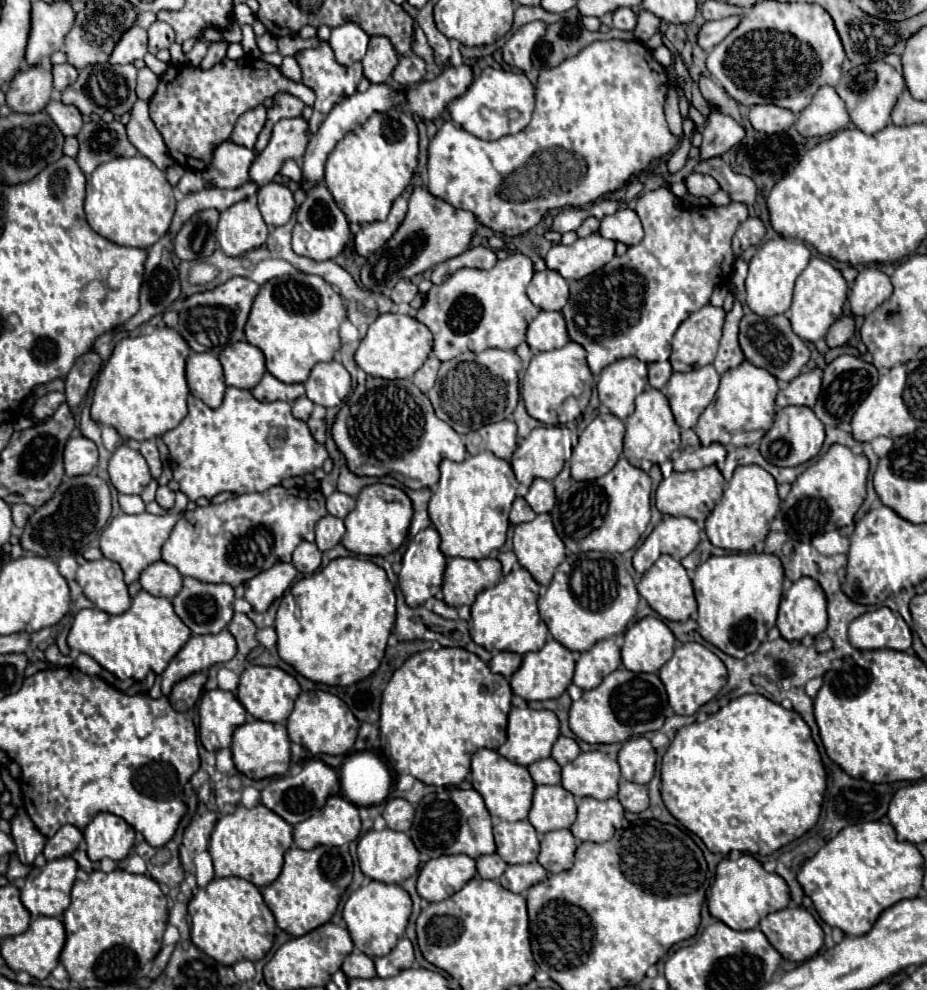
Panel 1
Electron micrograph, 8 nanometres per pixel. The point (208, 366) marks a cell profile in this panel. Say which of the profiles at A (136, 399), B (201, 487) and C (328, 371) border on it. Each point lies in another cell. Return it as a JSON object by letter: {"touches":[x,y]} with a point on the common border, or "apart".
{"A":{"touches":[185,373]},"B":{"touches":[205,403]},"C":"apart"}

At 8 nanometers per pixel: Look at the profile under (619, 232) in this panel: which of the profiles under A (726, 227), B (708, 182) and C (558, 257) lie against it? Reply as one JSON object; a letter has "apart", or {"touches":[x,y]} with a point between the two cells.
{"A":{"touches":[642,228]},"B":"apart","C":{"touches":[606,237]}}

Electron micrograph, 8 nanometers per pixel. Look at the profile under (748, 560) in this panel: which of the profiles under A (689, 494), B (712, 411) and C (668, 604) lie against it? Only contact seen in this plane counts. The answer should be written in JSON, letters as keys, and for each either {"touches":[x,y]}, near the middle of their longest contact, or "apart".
{"A":"apart","B":"apart","C":{"touches":[694,595]}}

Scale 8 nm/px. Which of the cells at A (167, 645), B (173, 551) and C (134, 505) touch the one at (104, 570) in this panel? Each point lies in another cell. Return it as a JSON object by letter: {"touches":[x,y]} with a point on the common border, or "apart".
{"A":{"touches":[112,613]},"B":"apart","C":"apart"}

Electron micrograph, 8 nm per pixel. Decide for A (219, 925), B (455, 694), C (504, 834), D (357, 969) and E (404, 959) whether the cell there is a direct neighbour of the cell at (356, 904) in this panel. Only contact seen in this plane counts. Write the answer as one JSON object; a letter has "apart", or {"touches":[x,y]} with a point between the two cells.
{"A":"apart","B":"apart","C":"apart","D":{"touches":[364,953]},"E":{"touches":[395,945]}}

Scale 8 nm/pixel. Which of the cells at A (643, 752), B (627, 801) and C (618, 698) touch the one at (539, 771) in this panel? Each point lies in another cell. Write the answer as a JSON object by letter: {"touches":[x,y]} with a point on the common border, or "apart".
{"A":"apart","B":"apart","C":"apart"}

